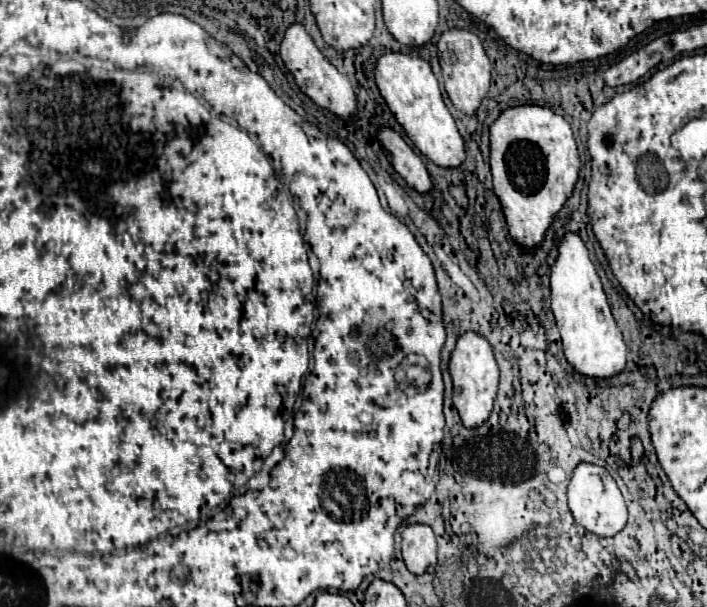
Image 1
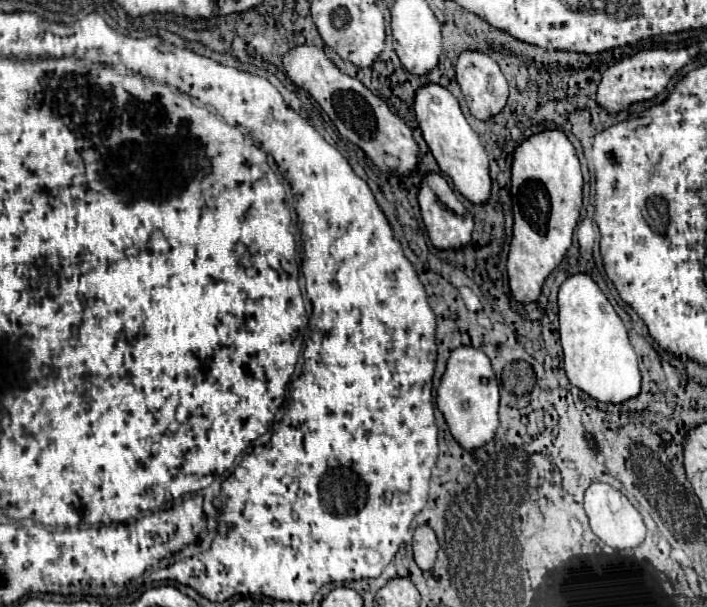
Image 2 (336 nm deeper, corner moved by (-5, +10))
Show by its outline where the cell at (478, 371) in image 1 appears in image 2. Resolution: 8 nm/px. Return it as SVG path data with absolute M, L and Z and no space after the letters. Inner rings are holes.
M461 346L451 352L447 370L437 390L437 408L443 412L453 438L467 450L485 446L499 426L497 408L499 408L499 386L491 360L483 350L473 346Z

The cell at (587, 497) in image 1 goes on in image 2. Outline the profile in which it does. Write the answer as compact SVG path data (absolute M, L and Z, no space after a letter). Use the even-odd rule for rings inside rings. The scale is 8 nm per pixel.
M593 482L585 490L585 512L591 524L591 530L611 548L615 550L625 550L625 548L635 548L643 542L645 538L645 524L637 508L627 500L623 492L613 488L611 484L605 482Z

